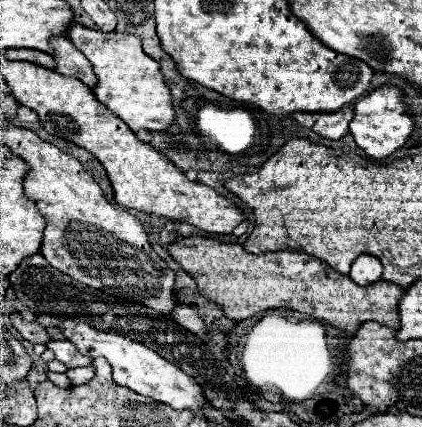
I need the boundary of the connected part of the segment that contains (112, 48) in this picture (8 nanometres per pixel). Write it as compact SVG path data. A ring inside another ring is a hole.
M72 23L68 27L68 39L92 63L94 75L98 77L98 83L92 89L96 99L106 105L116 117L120 117L134 133L140 129L164 131L174 121L172 97L166 89L162 73L158 71L158 63L142 51L138 37L118 31L104 33L80 23Z

